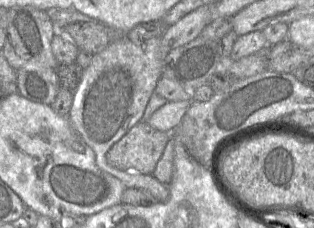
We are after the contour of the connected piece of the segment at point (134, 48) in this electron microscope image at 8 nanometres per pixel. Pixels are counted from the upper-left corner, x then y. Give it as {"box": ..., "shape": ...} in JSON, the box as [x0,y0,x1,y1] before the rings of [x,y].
{"box":[67,35,168,202],"shape":[[[121,35],[93,55],[90,65],[83,70],[78,87],[73,91],[72,106],[67,115],[72,127],[93,149],[100,169],[119,179],[127,188],[147,191],[156,202],[168,199],[168,185],[160,183],[152,174],[128,172],[111,166],[106,154],[133,126],[142,121],[145,108],[162,77],[165,57],[161,37],[132,42]]]}

